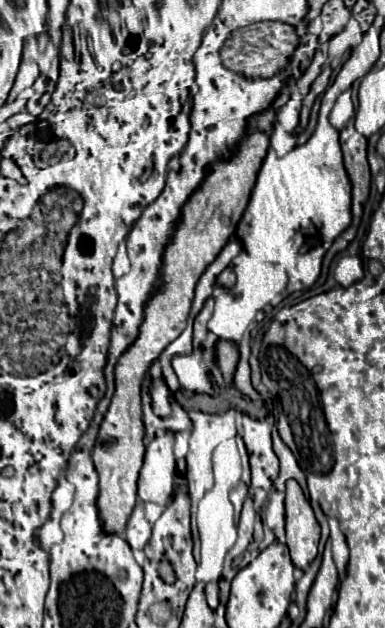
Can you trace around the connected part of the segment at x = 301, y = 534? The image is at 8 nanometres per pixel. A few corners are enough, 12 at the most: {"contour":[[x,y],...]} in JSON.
{"contour":[[286,481],[286,545],[294,567],[316,553],[320,525],[296,481]]}

